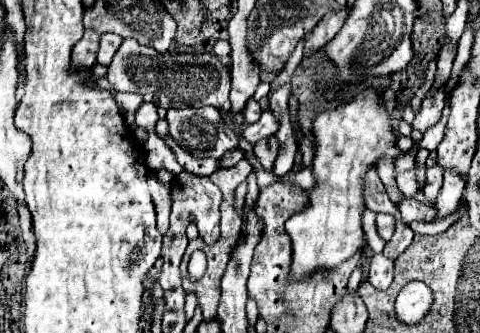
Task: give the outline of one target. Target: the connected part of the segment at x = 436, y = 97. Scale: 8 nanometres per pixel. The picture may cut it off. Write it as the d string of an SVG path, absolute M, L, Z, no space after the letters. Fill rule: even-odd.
M447 81L439 89L435 89L435 91L429 89L429 93L425 95L425 99L421 103L419 113L413 119L413 129L425 133L429 127L439 123L441 111L445 107L445 87L447 87Z

